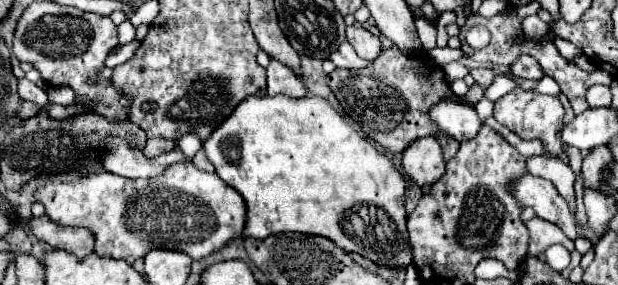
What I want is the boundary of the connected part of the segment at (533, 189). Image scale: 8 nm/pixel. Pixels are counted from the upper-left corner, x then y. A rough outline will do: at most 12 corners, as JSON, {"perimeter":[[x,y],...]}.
{"perimeter":[[526,174],[510,192],[576,240],[576,218],[552,182]]}

